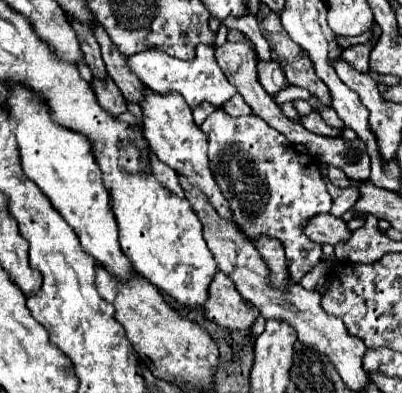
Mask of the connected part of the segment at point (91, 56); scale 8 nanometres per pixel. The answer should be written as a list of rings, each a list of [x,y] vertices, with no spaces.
[[[70,18],[70,22],[72,22],[72,26],[74,26],[76,34],[78,34],[78,40],[80,40],[80,46],[82,46],[82,52],[84,52],[84,60],[90,66],[92,74],[96,78],[100,78],[100,80],[106,80],[108,72],[106,72],[102,56],[100,56],[100,44],[96,44],[96,38],[92,36],[88,26],[84,26],[84,24],[80,24],[80,22],[76,22],[72,18]]]

